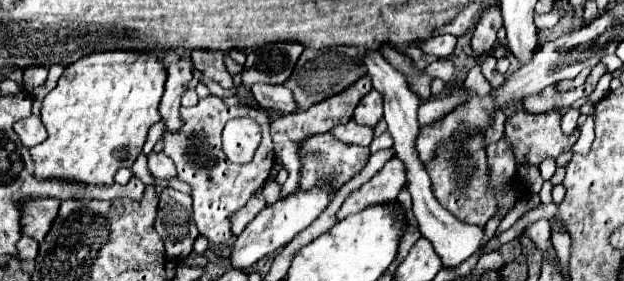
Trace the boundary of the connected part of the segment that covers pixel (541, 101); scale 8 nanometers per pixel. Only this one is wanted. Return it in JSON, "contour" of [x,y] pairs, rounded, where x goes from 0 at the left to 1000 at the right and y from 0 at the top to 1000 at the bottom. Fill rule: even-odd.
{"contour":[[[952,238],[946,253],[946,267],[942,267],[942,281],[939,281],[936,302],[929,302],[929,310],[923,310],[917,324],[907,324],[901,338],[894,338],[894,324],[888,317],[888,302],[881,302],[881,310],[875,310],[875,324],[865,324],[862,338],[849,338],[849,352],[840,352],[837,381],[846,402],[872,402],[872,395],[881,395],[885,381],[894,381],[894,388],[904,381],[904,388],[910,388],[910,381],[917,381],[920,359],[926,359],[933,345],[942,345],[955,317],[952,302],[958,295],[958,281],[968,260],[971,260],[968,238],[962,238],[962,246]]]}

